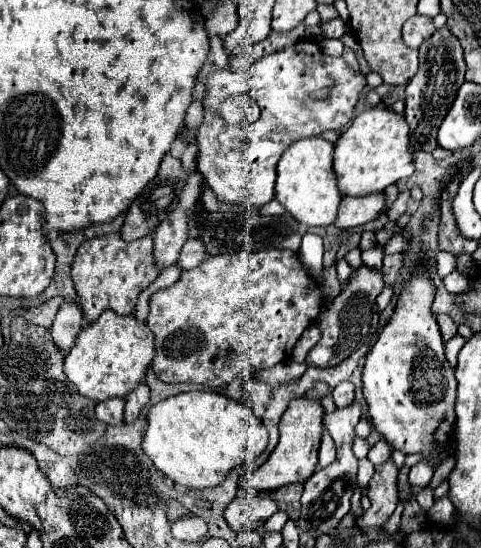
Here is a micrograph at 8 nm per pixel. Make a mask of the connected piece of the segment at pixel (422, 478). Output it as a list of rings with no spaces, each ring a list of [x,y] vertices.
[[[419,462],[419,464],[415,464],[413,468],[411,468],[411,472],[409,472],[409,482],[411,482],[411,486],[413,488],[425,488],[429,482],[431,482],[431,478],[433,478],[433,472],[435,472],[435,468],[429,464],[429,462]]]

